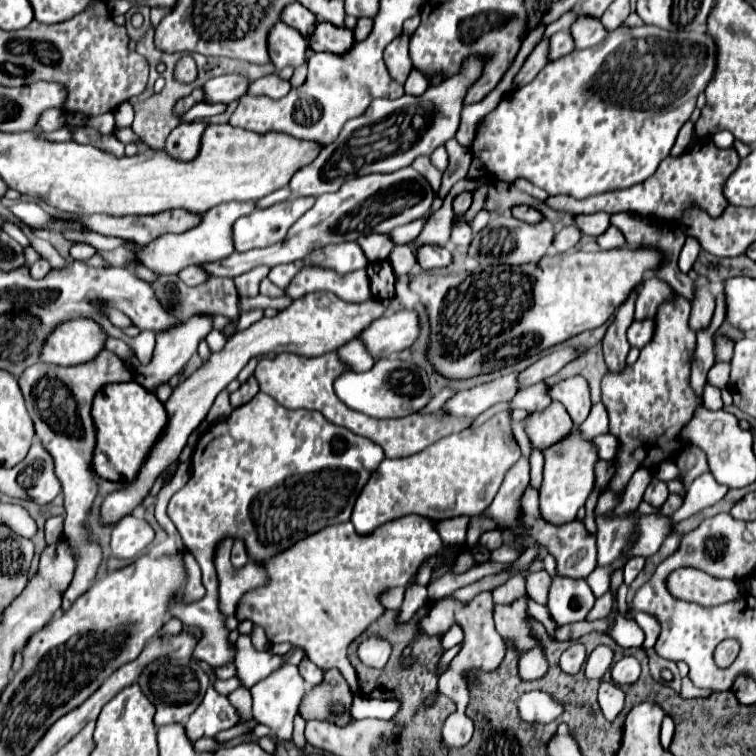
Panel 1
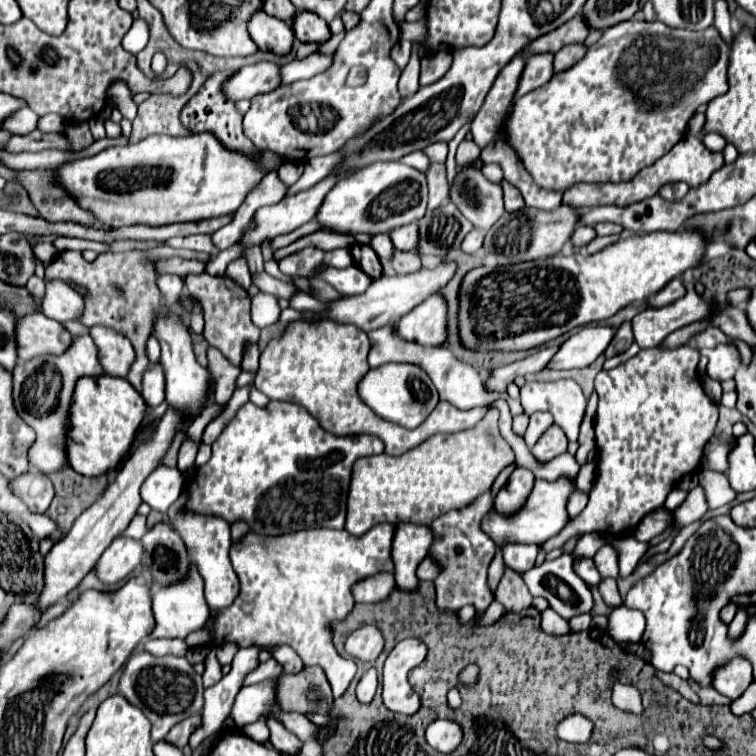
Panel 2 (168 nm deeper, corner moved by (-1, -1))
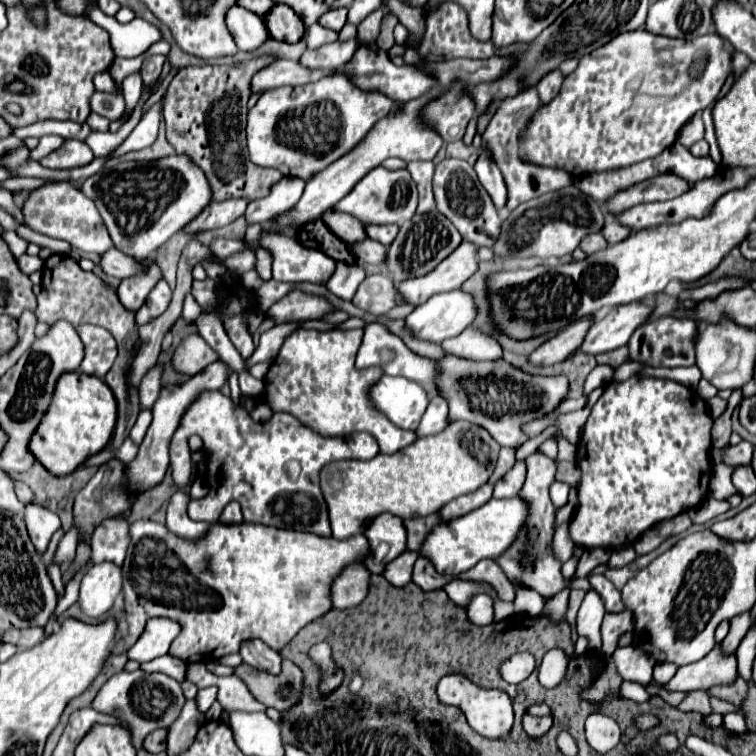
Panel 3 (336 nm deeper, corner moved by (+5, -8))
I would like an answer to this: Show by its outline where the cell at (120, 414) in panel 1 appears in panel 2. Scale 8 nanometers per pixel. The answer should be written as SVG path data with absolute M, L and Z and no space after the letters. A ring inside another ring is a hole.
M98 376L80 378L74 390L74 404L70 408L70 440L68 440L68 462L84 476L112 474L120 468L122 460L130 454L136 432L146 418L146 402L138 390L124 378Z

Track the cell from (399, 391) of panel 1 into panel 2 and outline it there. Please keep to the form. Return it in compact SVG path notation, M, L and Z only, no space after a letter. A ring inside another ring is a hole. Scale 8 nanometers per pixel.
M384 364L368 370L368 374L358 382L358 396L370 410L374 410L374 414L402 428L420 426L438 404L438 390L434 390L430 376L414 364Z

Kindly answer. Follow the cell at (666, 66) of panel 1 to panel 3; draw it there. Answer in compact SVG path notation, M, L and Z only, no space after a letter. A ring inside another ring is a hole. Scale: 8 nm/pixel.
M646 29L620 33L606 47L600 47L596 53L582 57L576 71L564 79L558 97L554 97L552 103L538 107L520 141L522 157L542 167L566 169L574 177L652 159L676 141L680 129L686 125L686 121L692 119L696 111L702 111L714 103L726 77L734 69L732 53L734 49L728 45L728 41L716 33L696 37L696 41L668 39L648 33Z

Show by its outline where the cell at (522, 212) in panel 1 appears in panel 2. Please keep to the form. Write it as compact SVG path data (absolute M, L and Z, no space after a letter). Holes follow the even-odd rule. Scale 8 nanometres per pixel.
M506 180L502 182L502 188L504 188L504 206L506 206L506 212L518 212L524 208L524 202L522 202L522 196L520 192L508 184Z

